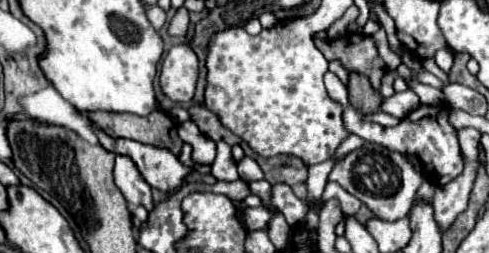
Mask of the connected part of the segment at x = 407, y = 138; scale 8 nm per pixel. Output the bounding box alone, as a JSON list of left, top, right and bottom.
[342,105,464,187]

